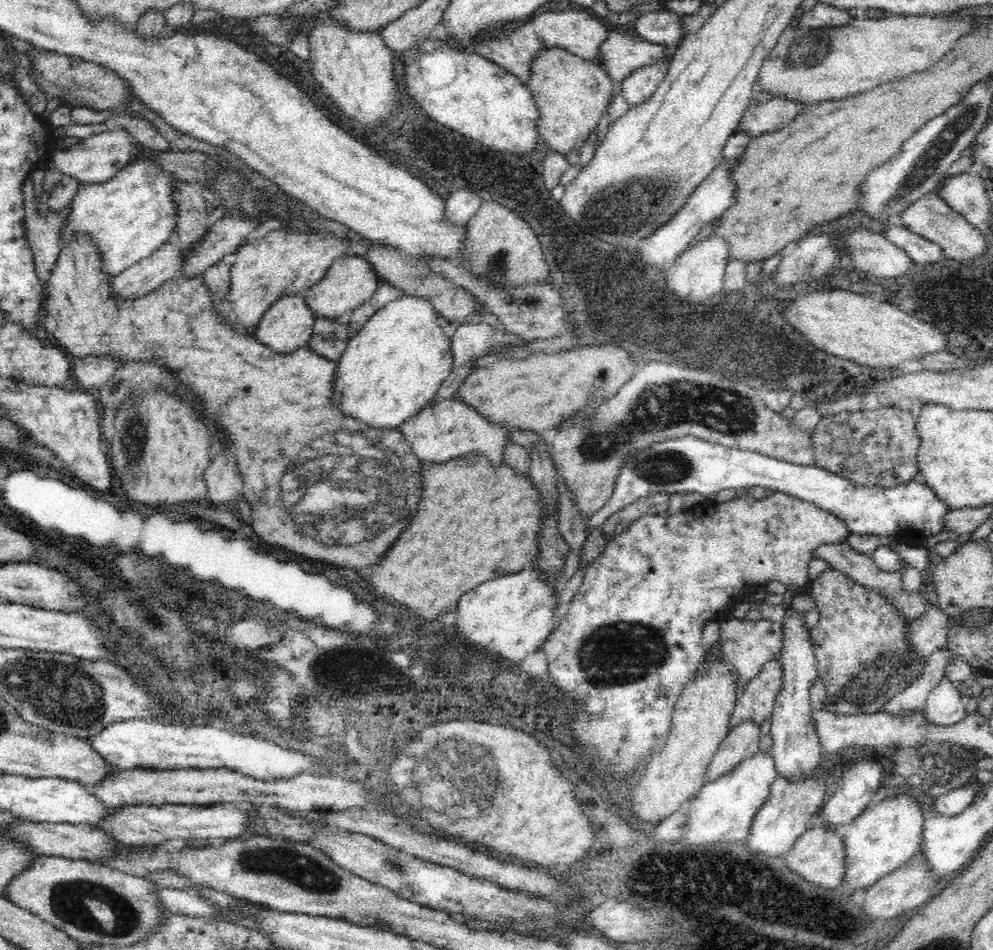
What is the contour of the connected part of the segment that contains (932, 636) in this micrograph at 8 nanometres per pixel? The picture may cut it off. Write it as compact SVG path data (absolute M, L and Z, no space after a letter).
M926 588L931 601L927 611L914 622L907 625L906 643L911 646L915 658L928 659L932 654L947 649L948 615L936 604L937 592Z

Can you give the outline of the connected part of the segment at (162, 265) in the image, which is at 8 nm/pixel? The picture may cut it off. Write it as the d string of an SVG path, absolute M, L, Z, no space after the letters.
M164 244L158 250L154 251L148 258L143 258L123 270L119 275L113 276L110 280L110 291L112 291L112 297L120 301L133 301L153 290L160 288L170 278L175 278L182 266L182 250L172 246L172 244Z

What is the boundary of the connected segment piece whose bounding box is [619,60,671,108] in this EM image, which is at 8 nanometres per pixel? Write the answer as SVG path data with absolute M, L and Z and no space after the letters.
M668 60L666 64L656 64L656 66L646 66L634 70L628 78L619 82L620 95L624 97L629 108L640 106L656 93L658 85L668 71L670 62L671 60Z

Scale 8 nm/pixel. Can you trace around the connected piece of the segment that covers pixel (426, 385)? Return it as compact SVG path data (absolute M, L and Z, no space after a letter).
M404 295L383 306L368 322L350 337L340 358L332 382L332 403L342 415L356 419L372 428L399 429L403 422L414 417L436 394L440 384L452 372L452 349L449 338L436 320L432 303L420 297Z

